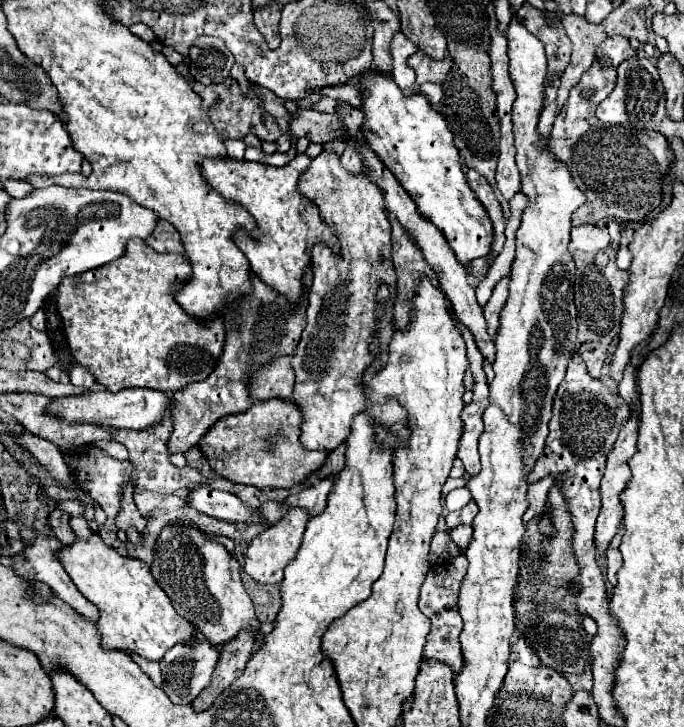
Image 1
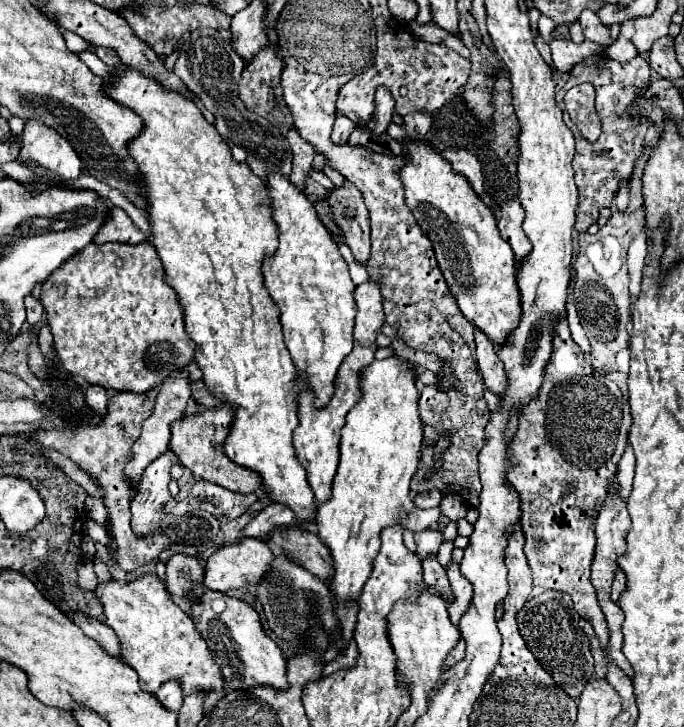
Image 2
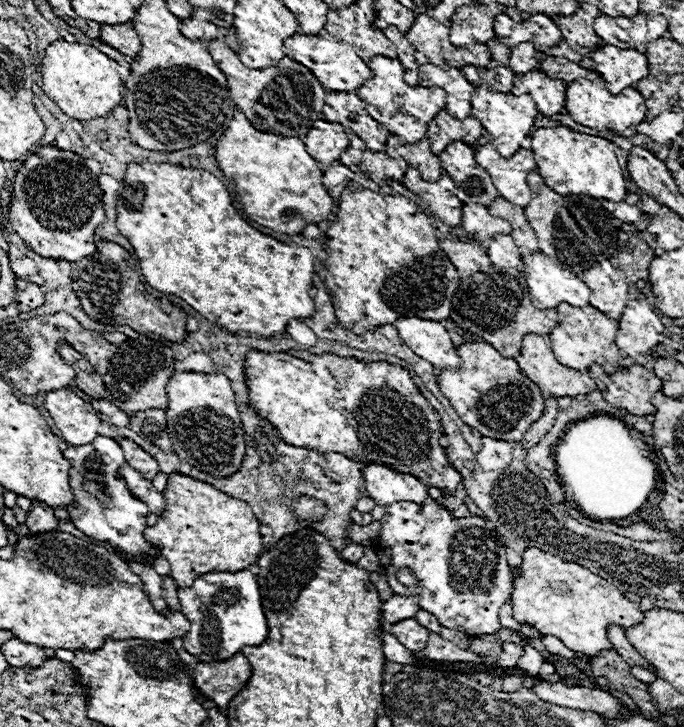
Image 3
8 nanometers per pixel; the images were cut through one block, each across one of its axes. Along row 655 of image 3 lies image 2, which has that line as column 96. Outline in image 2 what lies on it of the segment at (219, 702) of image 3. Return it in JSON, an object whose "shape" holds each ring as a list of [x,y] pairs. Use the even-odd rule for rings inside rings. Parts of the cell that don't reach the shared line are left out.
{"shape":[[[112,208],[112,218],[108,218],[108,222],[104,222],[104,230],[96,234],[96,244],[104,244],[104,242],[140,244],[146,242],[148,238],[150,236],[140,232],[122,208]]]}

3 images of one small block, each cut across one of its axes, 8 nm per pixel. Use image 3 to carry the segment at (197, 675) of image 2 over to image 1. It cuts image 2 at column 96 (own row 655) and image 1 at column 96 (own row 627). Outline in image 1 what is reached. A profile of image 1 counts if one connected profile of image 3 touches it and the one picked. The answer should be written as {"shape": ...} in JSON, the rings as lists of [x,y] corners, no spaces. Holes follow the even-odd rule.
{"shape":[[[90,532],[90,538],[86,540],[76,536],[72,544],[62,546],[56,552],[56,558],[80,594],[98,608],[100,618],[94,626],[104,648],[138,652],[148,660],[162,660],[174,644],[180,640],[192,640],[194,626],[174,610],[166,592],[154,582],[150,566],[106,546],[100,534]]]}

